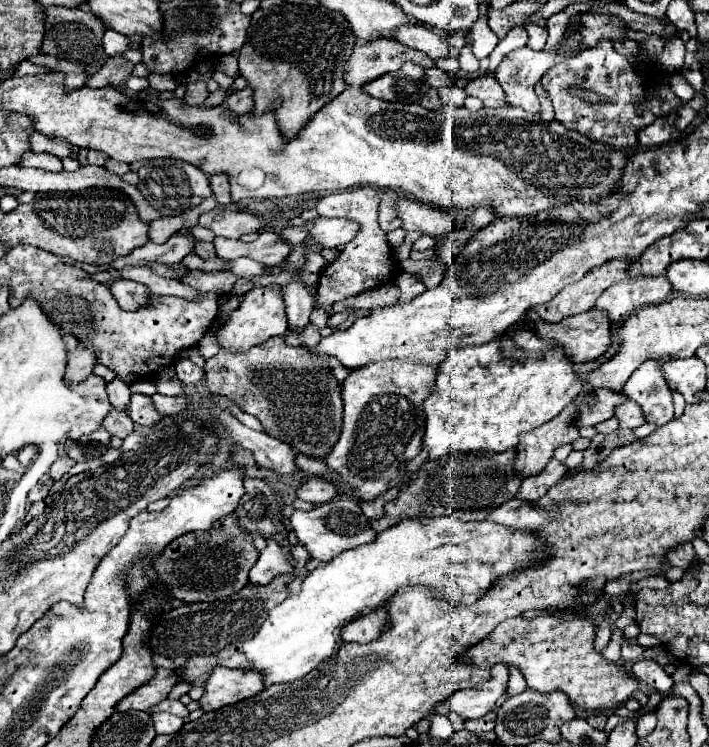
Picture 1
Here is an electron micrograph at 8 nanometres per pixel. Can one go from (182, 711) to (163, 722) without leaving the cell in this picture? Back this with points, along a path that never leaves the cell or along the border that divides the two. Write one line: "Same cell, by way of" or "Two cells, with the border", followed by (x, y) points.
Two cells, with the border (151, 712), (169, 712), (174, 714), (174, 716), (179, 716), (180, 718), (186, 720)

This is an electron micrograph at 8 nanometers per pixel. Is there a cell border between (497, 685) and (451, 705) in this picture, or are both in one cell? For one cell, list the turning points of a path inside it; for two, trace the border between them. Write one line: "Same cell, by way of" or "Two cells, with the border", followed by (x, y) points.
Same cell, by way of (493, 696)

